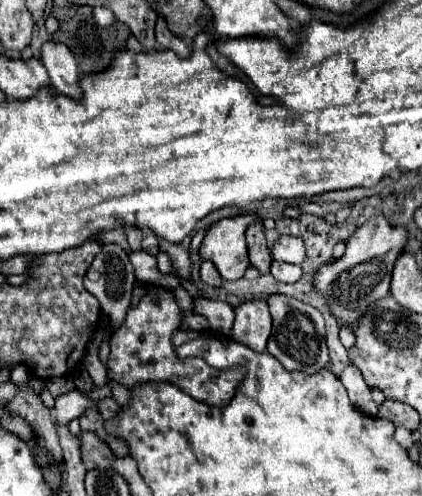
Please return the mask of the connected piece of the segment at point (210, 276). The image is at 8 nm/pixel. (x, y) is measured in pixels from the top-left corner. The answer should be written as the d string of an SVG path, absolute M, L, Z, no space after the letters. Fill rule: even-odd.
M210 261L202 263L202 267L200 267L200 281L210 285L210 287L216 287L216 289L222 285L222 277L220 277L218 269Z

